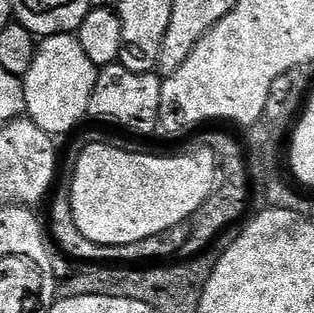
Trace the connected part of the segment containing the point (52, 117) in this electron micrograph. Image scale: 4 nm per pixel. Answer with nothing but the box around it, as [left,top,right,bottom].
[23,35,99,138]

